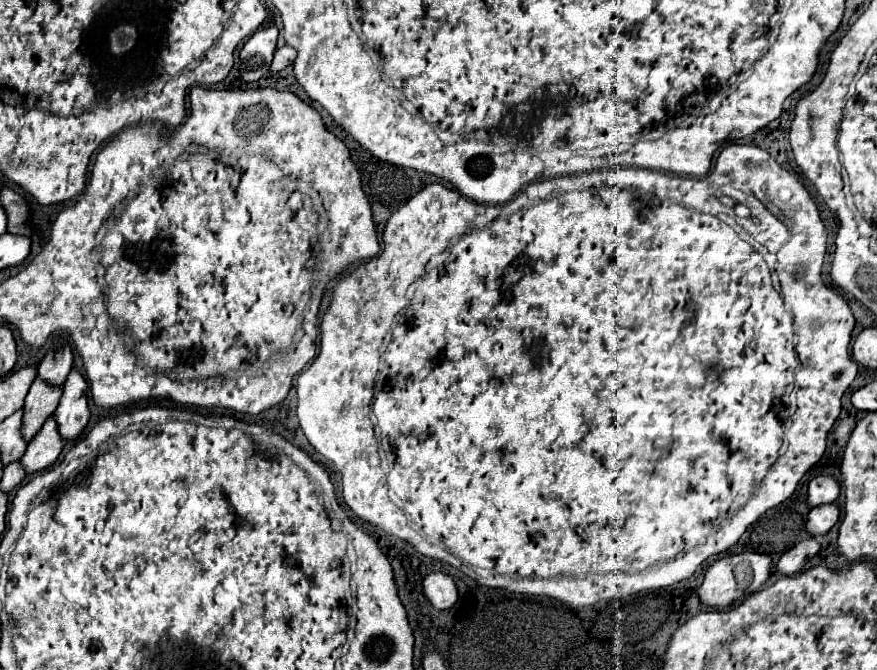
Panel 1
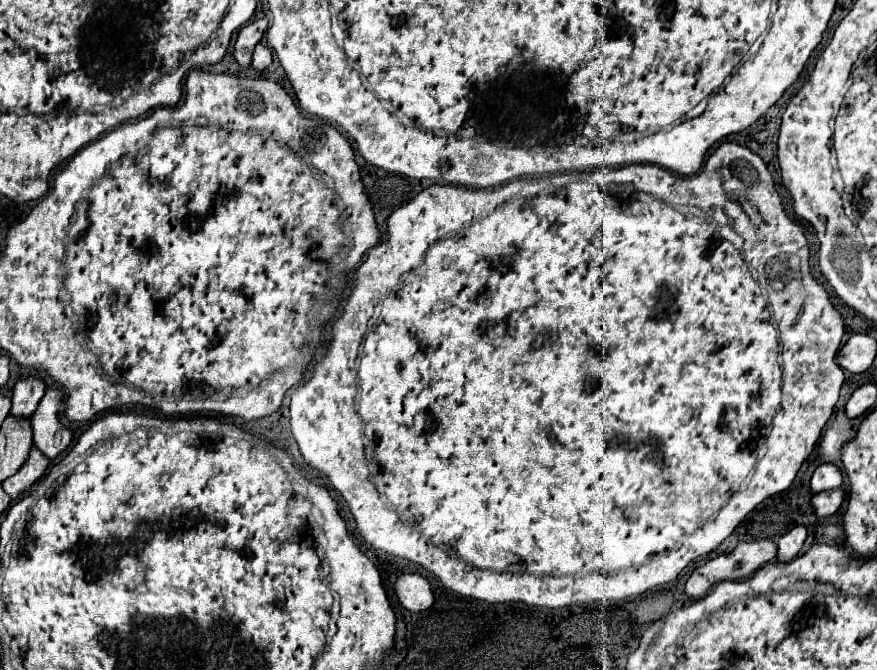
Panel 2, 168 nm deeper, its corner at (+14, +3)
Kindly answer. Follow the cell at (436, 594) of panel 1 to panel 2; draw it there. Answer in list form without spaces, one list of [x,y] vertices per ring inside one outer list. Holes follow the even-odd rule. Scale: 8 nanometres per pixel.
[[[403,574],[395,582],[395,592],[399,602],[409,612],[423,612],[429,610],[435,602],[431,584],[421,574]]]

